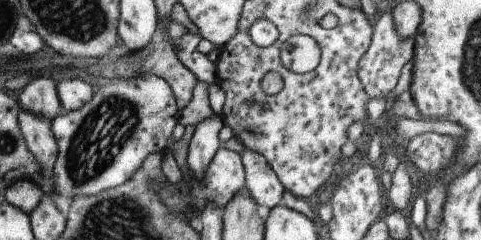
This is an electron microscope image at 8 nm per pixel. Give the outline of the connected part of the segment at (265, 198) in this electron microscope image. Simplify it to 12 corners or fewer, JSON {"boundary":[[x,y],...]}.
{"boundary":[[244,147],[248,189],[262,207],[276,209],[287,187],[268,156]]}

